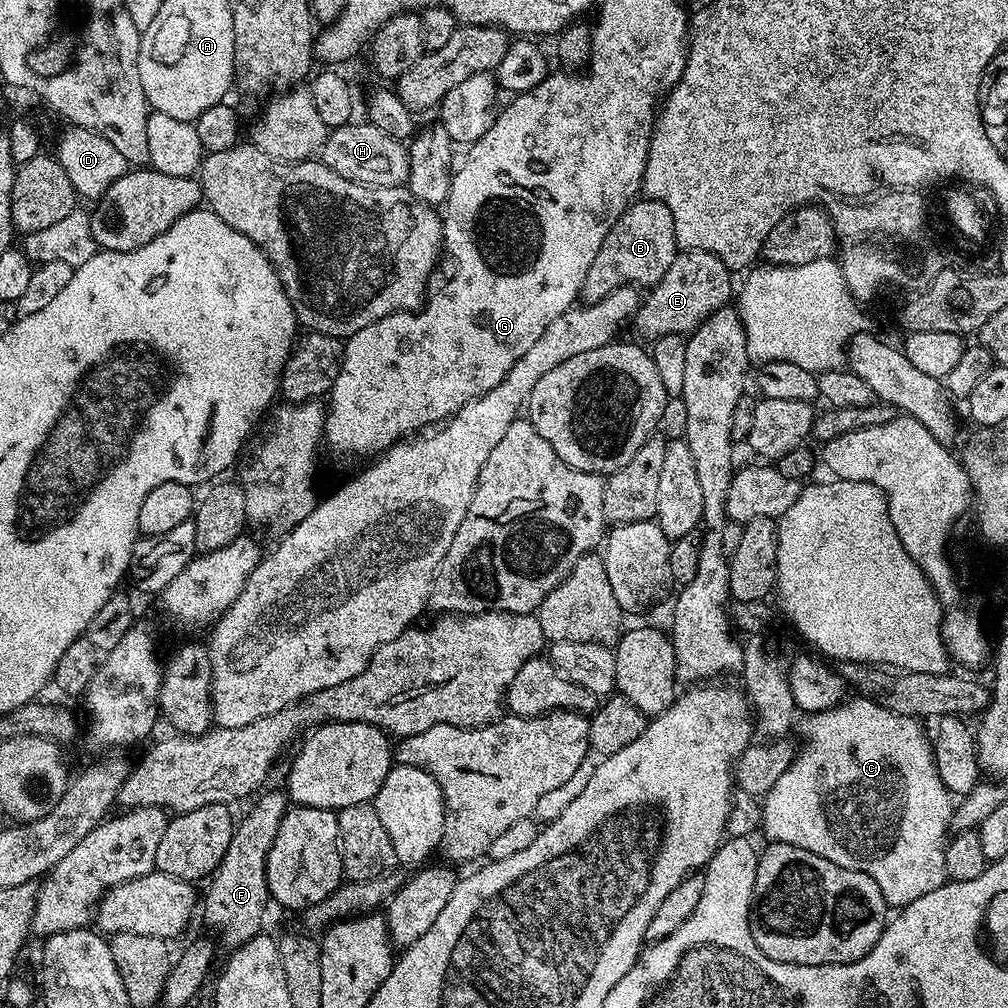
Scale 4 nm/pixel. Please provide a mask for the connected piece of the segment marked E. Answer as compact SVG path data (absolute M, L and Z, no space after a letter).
M681 251L674 258L670 270L666 270L666 274L662 274L662 278L652 285L650 291L643 297L640 307L636 310L634 325L636 324L637 330L642 335L648 336L647 338L665 336L666 334L691 334L699 324L706 322L706 318L710 318L710 314L714 314L718 309L725 307L731 301L728 300L731 296L733 299L732 276L733 273L720 261L720 257L712 252Z

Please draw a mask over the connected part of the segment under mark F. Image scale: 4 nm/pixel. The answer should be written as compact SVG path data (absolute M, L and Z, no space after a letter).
M283 791L268 792L241 820L239 817L232 830L230 846L226 846L220 867L211 877L208 897L202 900L202 916L204 912L205 922L220 928L220 936L229 944L229 949L239 948L261 931L264 911L270 905L266 858L270 846L274 846L274 834L278 834L278 826L289 807L290 801Z

